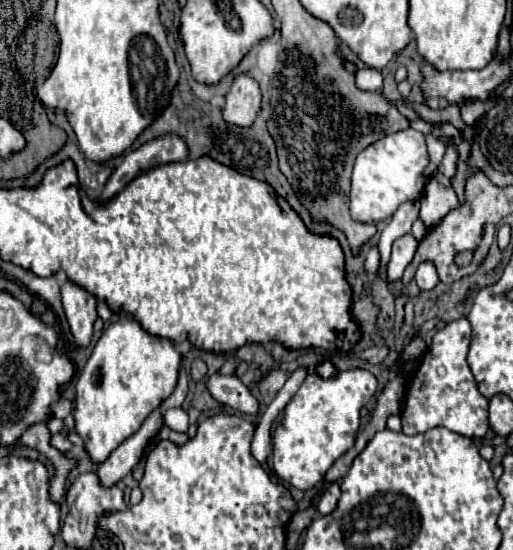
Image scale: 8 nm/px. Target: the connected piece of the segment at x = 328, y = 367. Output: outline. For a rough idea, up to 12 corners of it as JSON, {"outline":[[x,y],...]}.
{"outline":[[331,360],[317,364],[315,372],[321,378],[333,378],[337,368]]}

